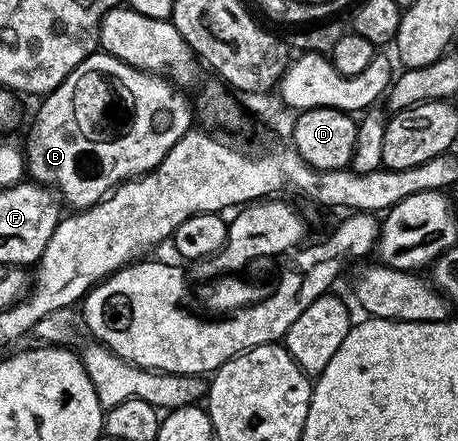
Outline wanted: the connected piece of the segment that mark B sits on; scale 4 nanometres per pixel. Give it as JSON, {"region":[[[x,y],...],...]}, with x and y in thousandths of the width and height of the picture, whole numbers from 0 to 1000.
{"region":[[[227,118],[194,122],[120,202],[109,204],[105,213],[87,224],[90,243],[81,249],[81,270],[72,277],[72,299],[63,308],[63,340],[59,331],[61,401],[74,413],[85,413],[114,426],[138,451],[140,465],[157,472],[162,478],[186,476],[192,467],[205,467],[210,458],[221,456],[238,433],[262,422],[264,415],[277,413],[286,404],[303,404],[325,385],[343,379],[360,361],[365,345],[373,345],[373,336],[382,336],[382,327],[391,315],[402,304],[413,302],[426,277],[426,249],[417,238],[415,224],[410,231],[404,224],[402,209],[391,202],[395,200],[382,200],[380,188],[362,181],[354,170],[295,154],[286,145],[277,145],[240,122]]]}

